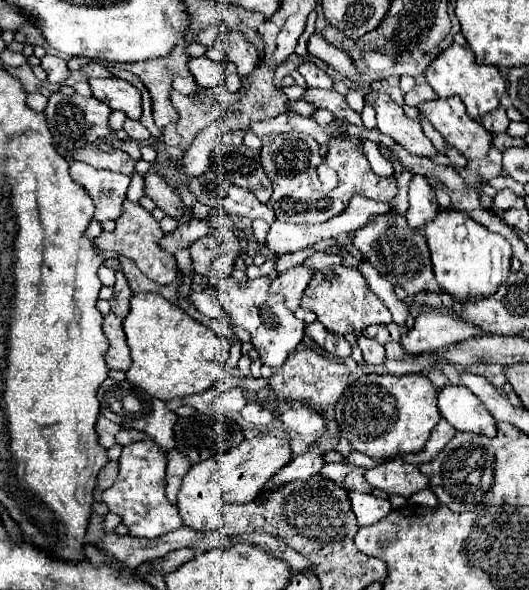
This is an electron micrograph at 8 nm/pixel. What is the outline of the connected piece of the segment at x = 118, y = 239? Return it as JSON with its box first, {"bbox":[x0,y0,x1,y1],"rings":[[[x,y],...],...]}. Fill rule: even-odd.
{"bbox":[94,200,178,284],"rings":[[[124,200],[124,210],[120,214],[120,218],[116,220],[116,230],[114,232],[102,232],[98,238],[94,238],[94,246],[104,252],[104,250],[112,250],[118,254],[124,254],[128,258],[132,258],[136,262],[136,266],[154,282],[158,284],[170,284],[174,282],[174,278],[178,276],[178,266],[176,260],[162,252],[162,248],[158,246],[158,240],[164,236],[160,224],[152,218],[152,214],[148,210],[144,210],[138,202],[130,202]]]}

